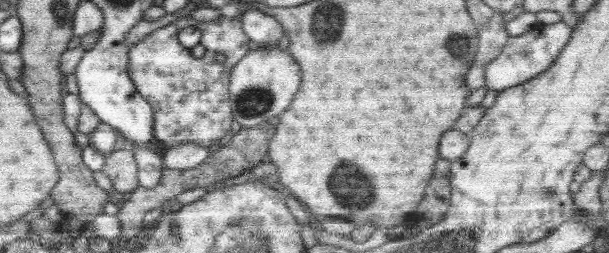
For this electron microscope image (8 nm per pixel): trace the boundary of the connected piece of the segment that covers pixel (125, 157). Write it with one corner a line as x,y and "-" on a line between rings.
120,149
105,155
105,164
101,169
113,183
112,189
120,192
132,192
139,186
138,166
131,149

